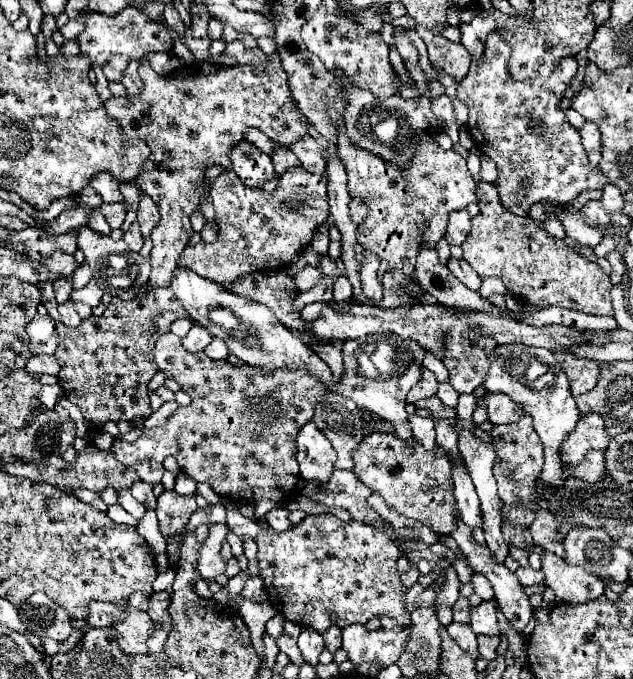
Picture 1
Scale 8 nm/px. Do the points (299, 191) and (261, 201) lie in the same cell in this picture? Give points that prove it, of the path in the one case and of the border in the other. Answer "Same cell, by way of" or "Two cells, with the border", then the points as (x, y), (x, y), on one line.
Same cell, by way of (280, 195)

